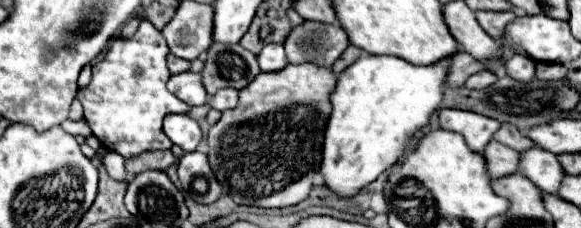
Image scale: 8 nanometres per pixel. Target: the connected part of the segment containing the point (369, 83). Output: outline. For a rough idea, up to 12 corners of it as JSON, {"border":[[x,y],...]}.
{"border":[[364,52],[330,96],[320,172],[352,196],[444,100],[448,62]]}

